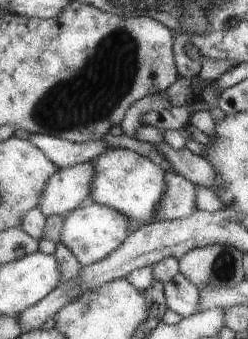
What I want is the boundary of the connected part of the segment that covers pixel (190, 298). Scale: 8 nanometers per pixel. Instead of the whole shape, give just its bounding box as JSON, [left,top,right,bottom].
[165,272,199,318]

